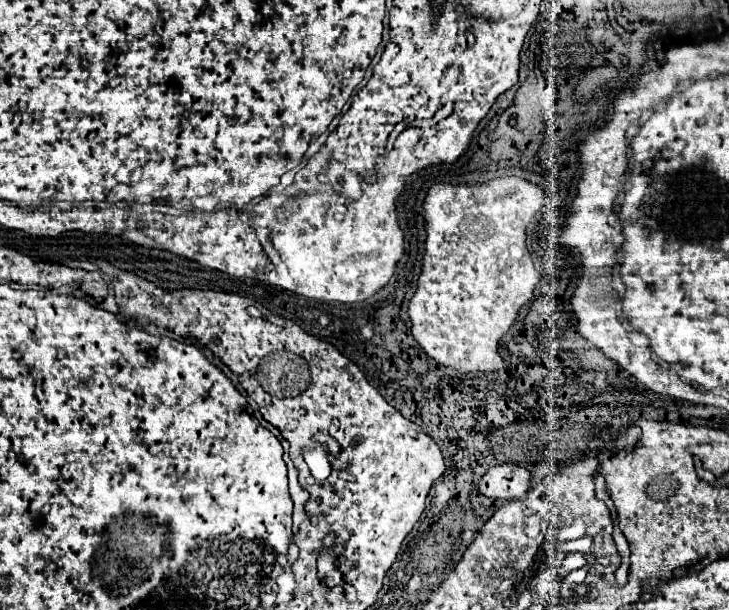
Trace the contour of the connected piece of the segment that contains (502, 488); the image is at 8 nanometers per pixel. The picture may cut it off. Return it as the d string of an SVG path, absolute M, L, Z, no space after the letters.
M504 463L496 465L478 481L480 493L498 499L524 499L530 491L532 473L520 465Z

